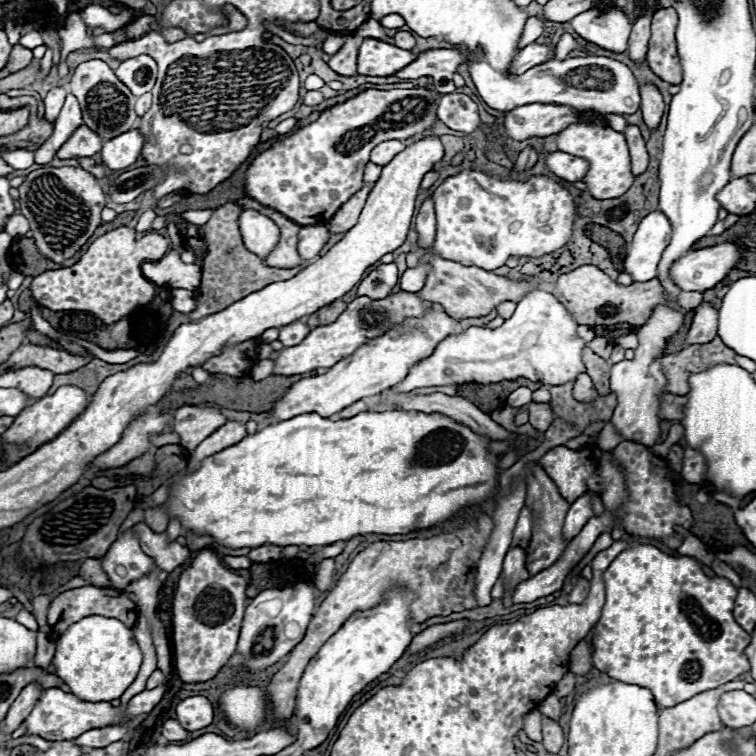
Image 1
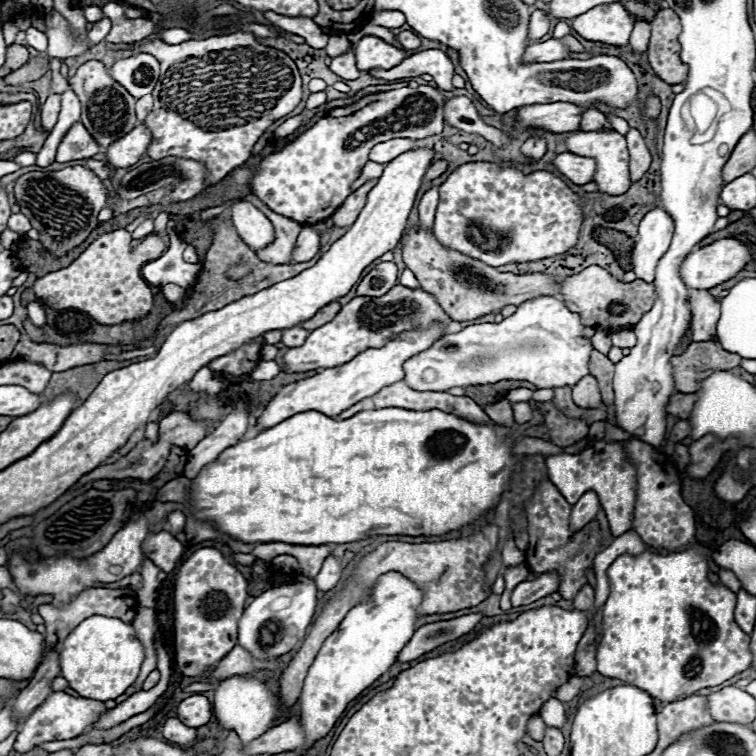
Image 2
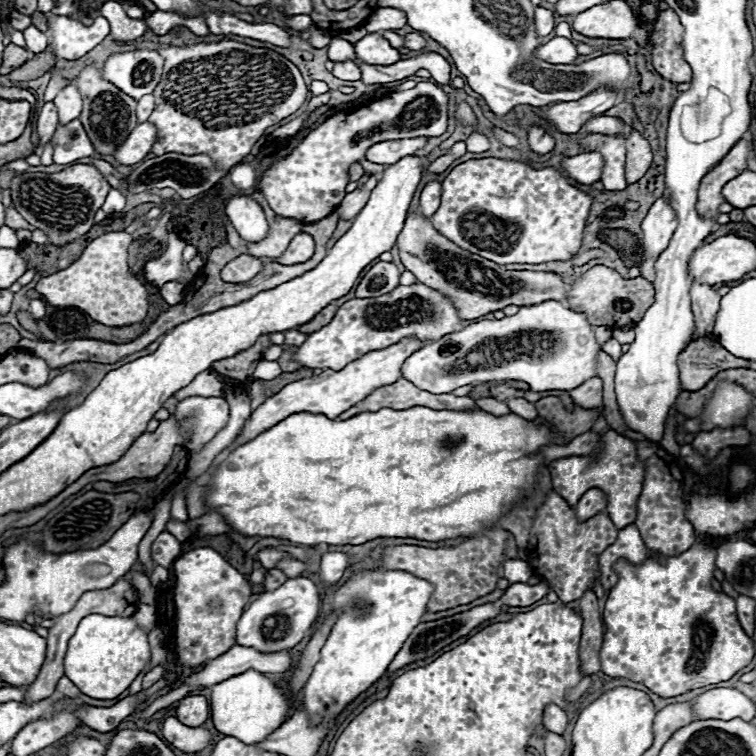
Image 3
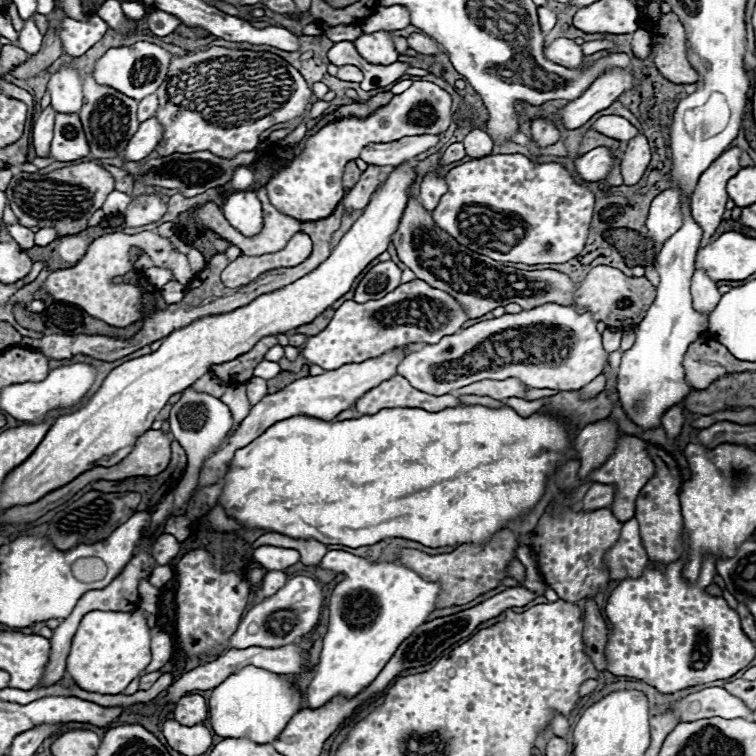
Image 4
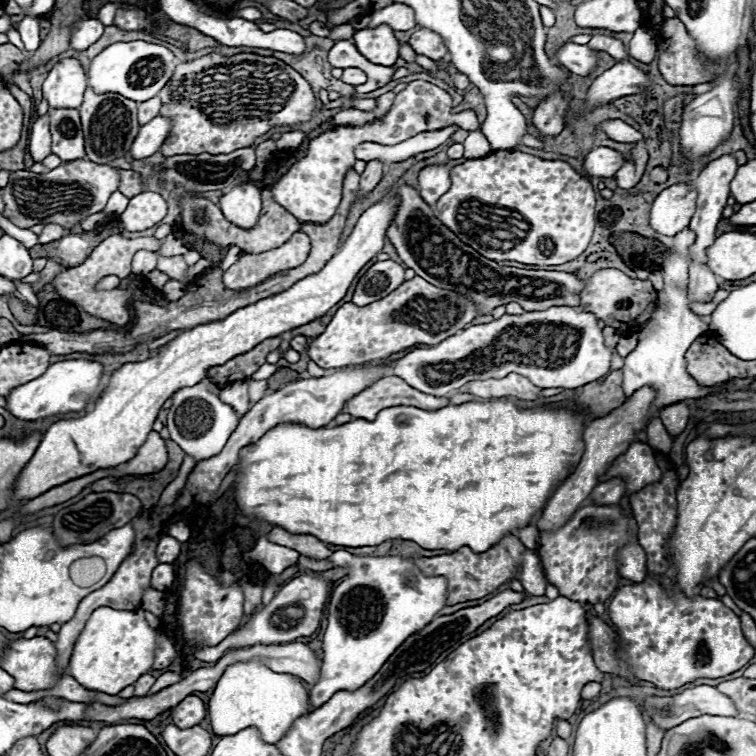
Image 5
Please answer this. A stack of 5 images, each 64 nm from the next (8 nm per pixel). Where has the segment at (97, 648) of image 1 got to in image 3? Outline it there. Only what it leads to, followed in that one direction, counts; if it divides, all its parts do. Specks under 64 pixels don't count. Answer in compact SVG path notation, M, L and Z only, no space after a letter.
M90 614L80 620L76 634L68 642L64 658L66 676L90 698L114 700L150 662L150 646L146 632L136 624L136 618Z

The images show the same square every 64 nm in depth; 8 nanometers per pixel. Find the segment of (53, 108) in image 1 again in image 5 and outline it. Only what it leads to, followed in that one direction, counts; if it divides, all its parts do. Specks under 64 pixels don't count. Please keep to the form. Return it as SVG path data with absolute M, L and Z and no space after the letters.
M46 116L38 118L32 124L28 148L30 148L30 154L32 154L34 162L42 162L48 154L52 154L50 152L50 124L48 124Z

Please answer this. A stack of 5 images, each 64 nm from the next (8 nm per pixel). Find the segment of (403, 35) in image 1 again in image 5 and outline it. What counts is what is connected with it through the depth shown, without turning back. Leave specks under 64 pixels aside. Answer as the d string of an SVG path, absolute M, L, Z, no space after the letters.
M418 28L410 36L408 44L416 50L416 54L428 56L432 60L442 60L448 54L448 48L446 48L442 36L436 34L436 32L432 32L432 30L428 30L428 28Z

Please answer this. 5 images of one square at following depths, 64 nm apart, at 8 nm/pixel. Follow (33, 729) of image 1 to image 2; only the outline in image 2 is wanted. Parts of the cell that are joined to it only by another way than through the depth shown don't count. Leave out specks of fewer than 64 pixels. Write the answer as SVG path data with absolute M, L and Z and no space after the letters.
M52 692L44 704L40 704L34 714L30 714L24 724L20 726L18 738L14 742L14 750L24 754L36 746L42 746L44 742L54 742L54 740L66 740L66 738L76 738L82 734L86 728L92 726L94 720L104 712L104 704L98 700L88 700L88 698L74 698L66 692Z

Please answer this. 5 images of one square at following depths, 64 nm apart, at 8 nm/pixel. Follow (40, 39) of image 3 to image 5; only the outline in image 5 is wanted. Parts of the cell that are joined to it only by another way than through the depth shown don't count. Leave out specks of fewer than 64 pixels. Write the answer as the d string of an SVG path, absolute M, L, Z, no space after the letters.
M24 16L18 22L18 32L28 52L34 52L40 46L40 24L30 24L30 16Z

